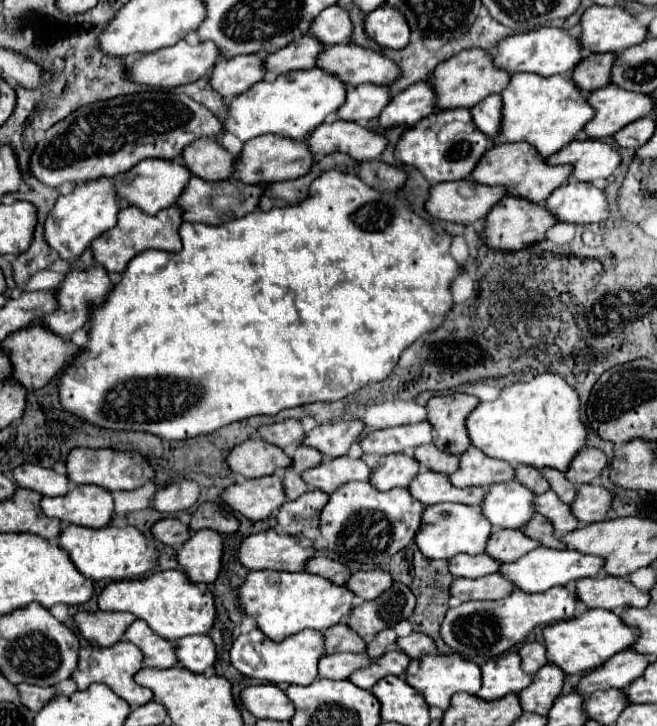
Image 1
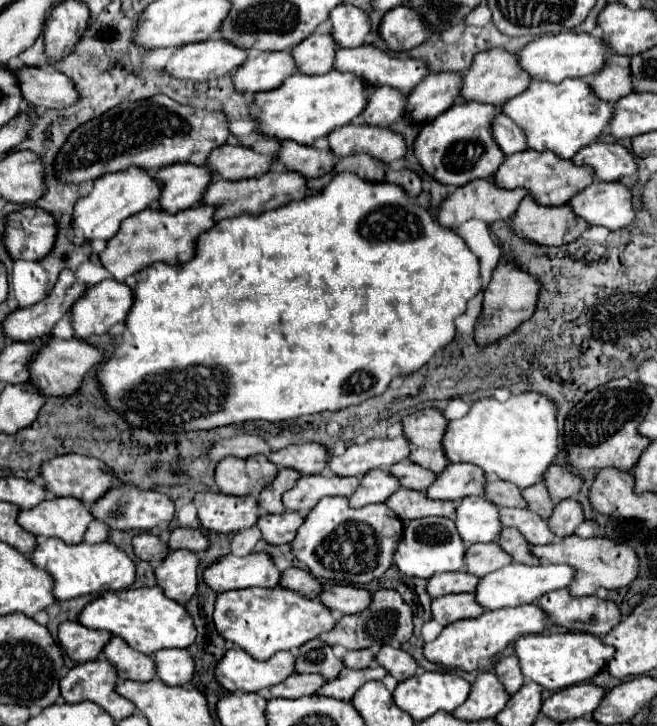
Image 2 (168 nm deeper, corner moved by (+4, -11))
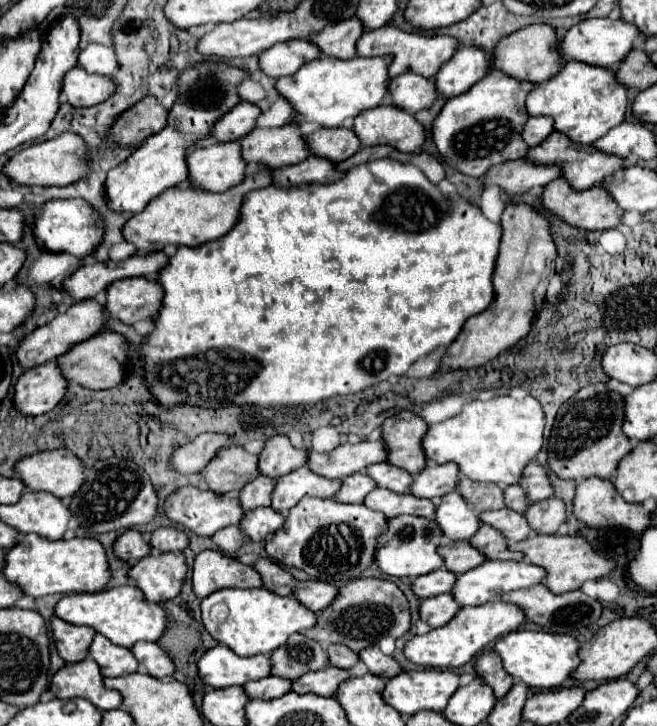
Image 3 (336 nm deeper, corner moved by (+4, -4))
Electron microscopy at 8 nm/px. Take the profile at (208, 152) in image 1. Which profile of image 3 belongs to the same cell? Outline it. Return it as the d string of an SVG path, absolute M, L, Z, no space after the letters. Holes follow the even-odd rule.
M294 123L274 129L254 129L242 137L242 159L246 163L264 163L272 169L300 163L306 153L306 141Z

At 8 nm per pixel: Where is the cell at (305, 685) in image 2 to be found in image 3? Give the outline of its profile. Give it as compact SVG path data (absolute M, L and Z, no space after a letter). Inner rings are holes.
M264 677L258 681L250 681L244 685L248 697L252 699L272 699L272 697L282 697L288 691L292 691L292 681L284 679L284 677Z

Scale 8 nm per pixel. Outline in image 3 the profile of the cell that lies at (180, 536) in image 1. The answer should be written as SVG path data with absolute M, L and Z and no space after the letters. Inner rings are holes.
M128 529L122 537L116 539L114 553L120 559L128 561L130 565L136 565L142 557L152 553L152 547L144 541L144 537L142 537L142 533L138 529Z

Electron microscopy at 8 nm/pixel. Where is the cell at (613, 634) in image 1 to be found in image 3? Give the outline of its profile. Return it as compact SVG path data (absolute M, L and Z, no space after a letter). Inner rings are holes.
M514 631L498 639L494 645L498 655L504 661L504 667L510 675L518 677L532 689L554 689L560 687L566 679L572 677L572 673L580 665L580 643L572 635L560 635L560 633L546 633L546 631Z

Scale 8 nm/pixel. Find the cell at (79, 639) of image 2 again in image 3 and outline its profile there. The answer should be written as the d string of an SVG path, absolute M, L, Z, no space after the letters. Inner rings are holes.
M52 617L52 633L56 641L56 649L66 663L76 663L88 657L88 647L96 635L92 627L78 627L60 617Z

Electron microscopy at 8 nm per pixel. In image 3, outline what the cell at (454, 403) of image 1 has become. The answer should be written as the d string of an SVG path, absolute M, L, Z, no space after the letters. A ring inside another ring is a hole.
M400 411L382 423L382 431L390 451L388 461L392 465L406 469L412 475L420 473L426 467L422 439L428 431L428 423L420 415L412 411Z

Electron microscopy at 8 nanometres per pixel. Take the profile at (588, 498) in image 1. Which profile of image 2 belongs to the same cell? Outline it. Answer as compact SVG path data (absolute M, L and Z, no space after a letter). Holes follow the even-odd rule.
M562 500L560 504L554 506L554 512L546 522L550 524L550 530L556 536L564 538L564 536L570 536L574 528L584 522L584 514L576 500Z

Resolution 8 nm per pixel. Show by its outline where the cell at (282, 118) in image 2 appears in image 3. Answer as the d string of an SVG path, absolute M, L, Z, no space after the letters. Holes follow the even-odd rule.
M320 57L298 69L294 75L280 77L276 81L276 91L290 103L296 123L314 121L320 127L332 129L384 101L388 93L388 63L390 59L382 57L352 57L350 61Z

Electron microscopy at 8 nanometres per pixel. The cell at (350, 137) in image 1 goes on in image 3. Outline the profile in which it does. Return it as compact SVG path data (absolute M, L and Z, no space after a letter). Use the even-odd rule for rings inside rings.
M378 105L370 111L362 111L354 119L352 131L362 147L390 145L402 153L410 153L424 143L422 125L394 105Z

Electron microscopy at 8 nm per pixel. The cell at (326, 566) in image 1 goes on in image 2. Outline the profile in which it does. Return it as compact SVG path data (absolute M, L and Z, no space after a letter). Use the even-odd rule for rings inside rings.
M286 568L282 572L280 586L290 588L294 592L302 592L302 596L310 596L310 600L318 598L318 594L322 590L320 582L312 574L308 574L306 570L300 570L300 568Z

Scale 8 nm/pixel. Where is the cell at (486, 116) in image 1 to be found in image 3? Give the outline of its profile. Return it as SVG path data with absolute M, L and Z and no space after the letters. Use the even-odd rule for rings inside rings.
M530 117L526 123L524 123L524 129L522 129L522 139L528 147L534 147L534 145L540 145L550 133L552 133L552 121L550 117Z

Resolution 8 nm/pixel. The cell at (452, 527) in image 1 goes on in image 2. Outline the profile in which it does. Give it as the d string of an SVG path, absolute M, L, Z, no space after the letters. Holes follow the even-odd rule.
M420 518L410 520L410 524L404 526L402 540L398 542L398 548L394 552L394 564L398 572L414 578L432 578L440 572L456 572L464 570L464 542L456 532L456 526L450 518Z

